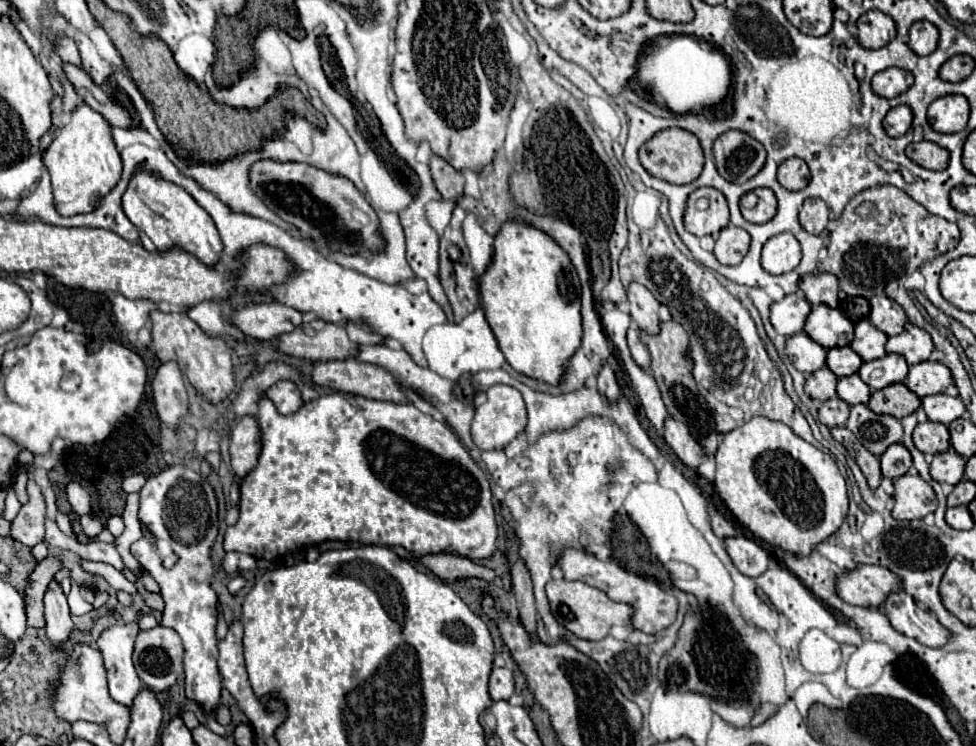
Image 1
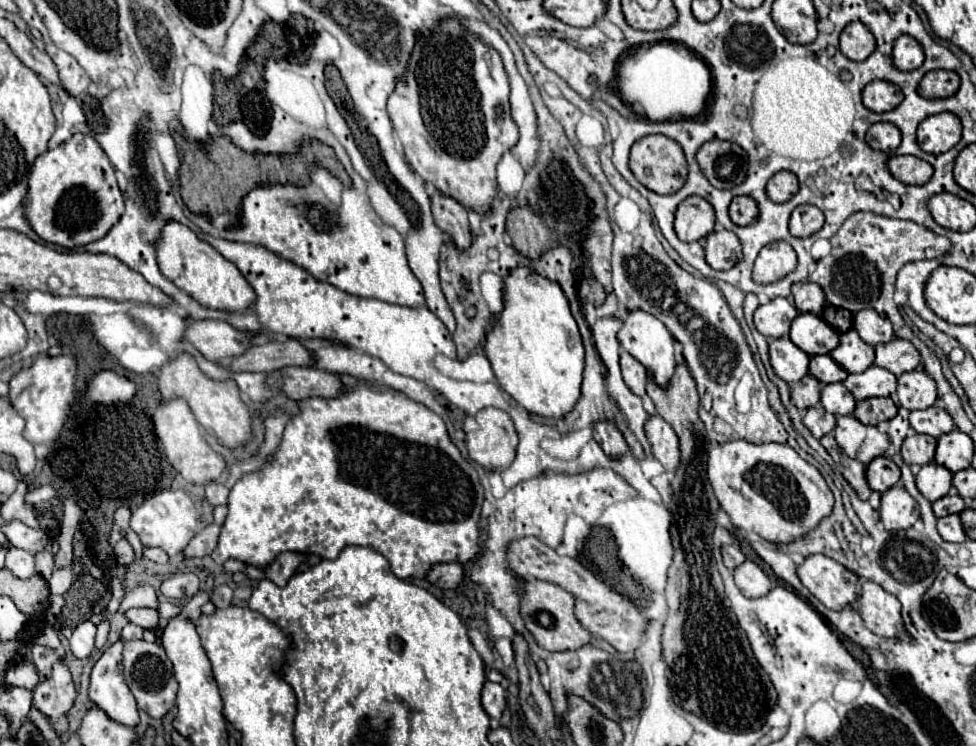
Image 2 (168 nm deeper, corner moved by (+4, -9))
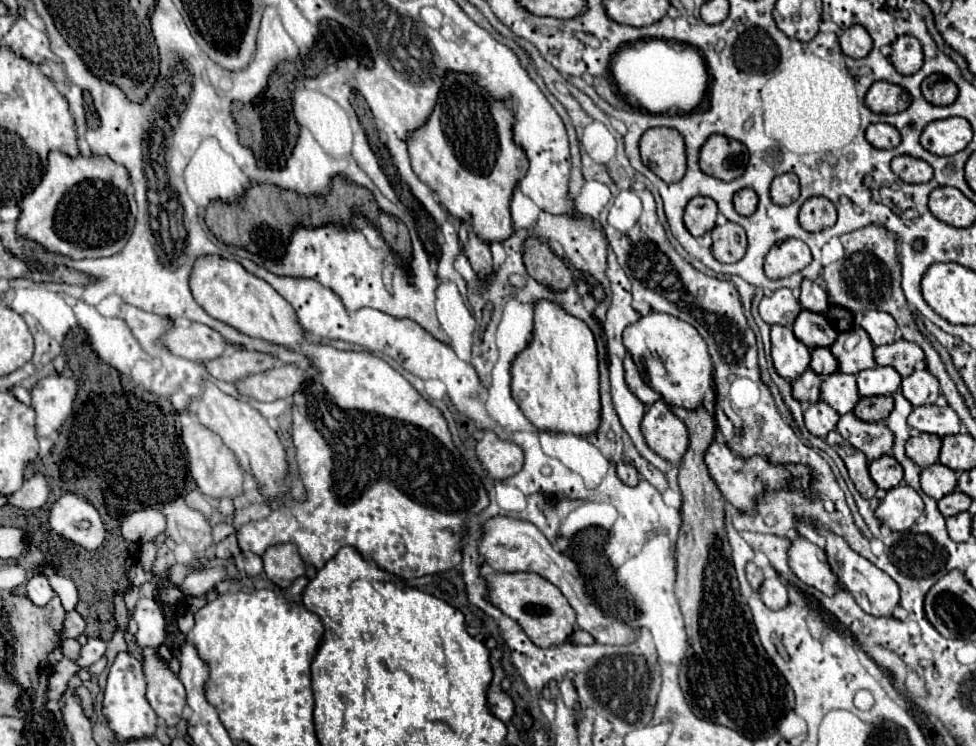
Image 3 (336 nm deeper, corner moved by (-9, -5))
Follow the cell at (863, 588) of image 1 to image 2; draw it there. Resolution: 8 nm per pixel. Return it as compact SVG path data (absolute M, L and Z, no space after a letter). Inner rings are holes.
M822 554L806 556L804 562L796 566L796 574L826 608L840 610L854 604L854 598L858 598L860 578Z

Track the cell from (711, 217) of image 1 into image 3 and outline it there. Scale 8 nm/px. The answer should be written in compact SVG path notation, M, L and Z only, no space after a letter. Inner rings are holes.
M695 196L693 200L689 200L689 204L685 208L683 222L685 222L685 228L693 236L703 236L715 228L717 214L719 214L719 208L713 198Z

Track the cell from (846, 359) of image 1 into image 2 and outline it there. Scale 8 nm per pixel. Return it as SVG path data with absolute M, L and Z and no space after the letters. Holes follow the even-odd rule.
M810 356L810 364L808 364L810 374L820 380L822 384L830 384L830 382L842 382L848 374L828 356Z

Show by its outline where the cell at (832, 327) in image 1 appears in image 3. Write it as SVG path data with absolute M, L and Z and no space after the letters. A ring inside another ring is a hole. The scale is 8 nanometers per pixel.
M801 310L793 324L795 336L809 348L819 348L819 346L831 346L837 338L837 332L833 326L827 322L823 314L815 314L811 310Z

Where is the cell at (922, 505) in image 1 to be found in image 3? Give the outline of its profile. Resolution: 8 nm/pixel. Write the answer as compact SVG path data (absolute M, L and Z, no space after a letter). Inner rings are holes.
M901 484L887 490L887 496L877 508L877 518L891 530L903 532L917 522L917 518L923 514L923 506L921 496L911 486Z

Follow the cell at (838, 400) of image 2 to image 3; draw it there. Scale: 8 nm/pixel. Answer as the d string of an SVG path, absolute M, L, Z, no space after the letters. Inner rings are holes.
M831 374L827 378L823 378L823 386L821 386L821 400L825 400L831 408L835 408L839 414L847 414L851 412L857 402L859 402L859 390L857 390L857 382L853 374Z

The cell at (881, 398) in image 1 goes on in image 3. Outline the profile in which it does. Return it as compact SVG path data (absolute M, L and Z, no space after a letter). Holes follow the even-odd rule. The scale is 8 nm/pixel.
M869 396L859 400L853 414L865 422L879 422L891 414L893 406L895 406L893 396Z

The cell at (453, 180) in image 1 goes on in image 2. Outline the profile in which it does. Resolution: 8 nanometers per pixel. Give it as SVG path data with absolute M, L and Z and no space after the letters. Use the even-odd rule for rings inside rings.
M436 192L432 196L432 214L436 226L452 238L458 250L468 250L472 244L472 232L468 226L468 212L454 198Z

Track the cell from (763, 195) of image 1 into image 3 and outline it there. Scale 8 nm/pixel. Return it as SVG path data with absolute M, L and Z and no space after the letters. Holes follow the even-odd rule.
M743 188L733 196L733 206L741 216L751 216L757 210L757 194L751 188Z

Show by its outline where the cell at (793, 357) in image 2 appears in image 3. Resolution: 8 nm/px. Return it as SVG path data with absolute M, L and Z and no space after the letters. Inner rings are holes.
M777 324L771 326L771 356L777 374L791 382L799 378L811 362L811 350L791 334L791 328Z

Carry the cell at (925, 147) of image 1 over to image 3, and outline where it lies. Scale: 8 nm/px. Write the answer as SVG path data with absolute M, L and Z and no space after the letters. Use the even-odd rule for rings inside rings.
M907 154L893 158L891 170L903 182L909 182L909 184L923 184L933 178L933 170L931 170L931 166L927 166L927 162L913 158L913 156L907 156Z

